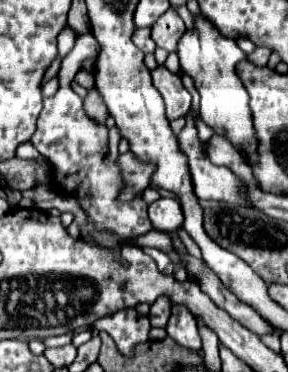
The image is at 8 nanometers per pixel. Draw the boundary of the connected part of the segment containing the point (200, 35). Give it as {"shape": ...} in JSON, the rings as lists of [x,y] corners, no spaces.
{"shape":[[[194,16],[194,26],[182,34],[178,40],[178,56],[182,72],[192,76],[196,90],[200,94],[200,116],[202,120],[220,136],[228,138],[240,154],[246,158],[246,162],[256,162],[256,138],[254,138],[254,126],[248,106],[248,92],[242,86],[234,66],[246,58],[246,54],[238,48],[234,40],[228,40],[222,36],[216,26],[206,16]]]}

